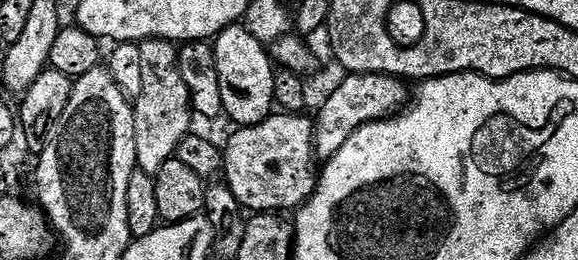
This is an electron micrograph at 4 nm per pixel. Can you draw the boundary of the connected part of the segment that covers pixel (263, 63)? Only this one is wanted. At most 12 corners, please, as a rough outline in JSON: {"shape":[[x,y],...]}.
{"shape":[[242,24],[214,38],[224,114],[272,116],[276,66]]}

